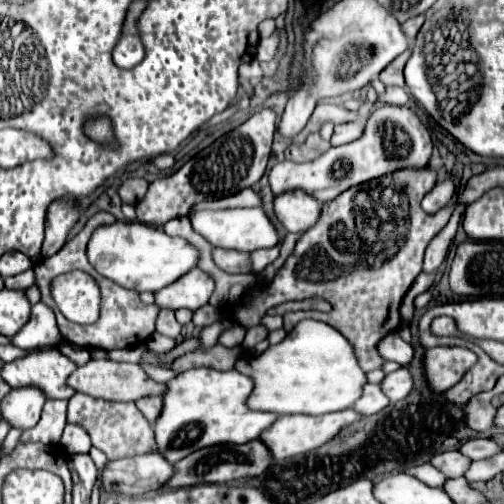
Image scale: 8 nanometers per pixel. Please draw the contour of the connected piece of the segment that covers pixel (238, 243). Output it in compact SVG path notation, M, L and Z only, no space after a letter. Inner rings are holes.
M252 207L252 209L224 209L224 211L210 211L202 209L196 211L192 217L192 227L212 245L212 247L226 247L226 249L238 249L252 253L256 249L266 249L274 247L280 243L278 229L272 223L272 219L266 215L262 207Z

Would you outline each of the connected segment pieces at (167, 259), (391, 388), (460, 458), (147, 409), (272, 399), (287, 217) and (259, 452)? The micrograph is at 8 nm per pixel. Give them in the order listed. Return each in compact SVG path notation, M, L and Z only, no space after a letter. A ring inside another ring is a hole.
M114 223L94 231L94 237L88 243L88 259L100 275L116 281L118 285L138 293L156 293L194 269L200 261L200 251L182 237L166 235L160 227L142 223Z
M400 367L398 371L388 373L380 385L382 385L382 391L390 397L390 401L402 401L410 395L414 387L414 377L406 367Z
M446 451L446 453L436 455L430 463L438 467L442 473L446 473L446 477L462 477L472 461L460 451Z
M144 397L144 399L138 399L136 407L142 411L142 415L152 425L160 417L160 413L162 413L162 399L160 397Z
M304 319L282 343L268 347L262 355L240 359L236 369L254 379L254 391L248 399L250 409L276 415L324 415L350 409L366 385L366 373L360 369L354 347L334 327Z
M292 189L274 197L274 215L290 233L310 231L320 217L320 209L322 203L302 189Z
M248 441L244 445L214 445L206 449L198 449L176 463L178 473L166 483L166 487L190 487L198 483L228 483L240 477L256 477L262 475L272 465L270 449L260 441Z

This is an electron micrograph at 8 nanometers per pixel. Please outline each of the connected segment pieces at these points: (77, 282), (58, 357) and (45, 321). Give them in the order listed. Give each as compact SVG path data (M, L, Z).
M80 270L62 274L52 281L50 291L66 319L82 325L98 321L102 297L98 283L89 274Z
M54 349L30 353L24 359L6 363L2 367L2 377L12 389L38 387L50 395L50 399L70 399L76 393L68 385L68 377L74 369L76 363Z
M36 303L32 307L28 323L14 337L10 337L10 345L16 345L20 349L34 349L38 345L56 345L60 341L62 335L58 331L54 313L44 303Z

